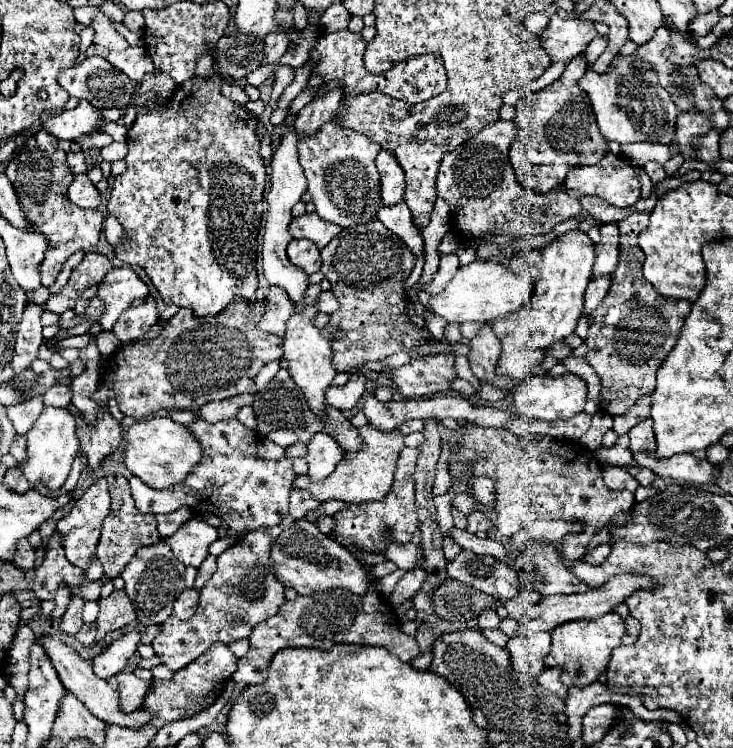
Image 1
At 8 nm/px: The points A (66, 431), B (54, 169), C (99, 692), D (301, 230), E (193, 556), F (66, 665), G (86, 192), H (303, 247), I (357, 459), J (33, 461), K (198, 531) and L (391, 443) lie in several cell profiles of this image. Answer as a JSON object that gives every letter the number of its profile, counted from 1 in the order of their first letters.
{"A":1,"B":2,"C":3,"D":4,"E":5,"F":3,"G":6,"H":7,"I":8,"J":1,"K":5,"L":8}

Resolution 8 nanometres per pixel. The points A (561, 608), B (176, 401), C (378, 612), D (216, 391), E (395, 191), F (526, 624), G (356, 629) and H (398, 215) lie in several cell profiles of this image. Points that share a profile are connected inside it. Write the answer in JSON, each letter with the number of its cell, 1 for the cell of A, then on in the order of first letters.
{"A":1,"B":2,"C":3,"D":2,"E":4,"F":1,"G":3,"H":5}

